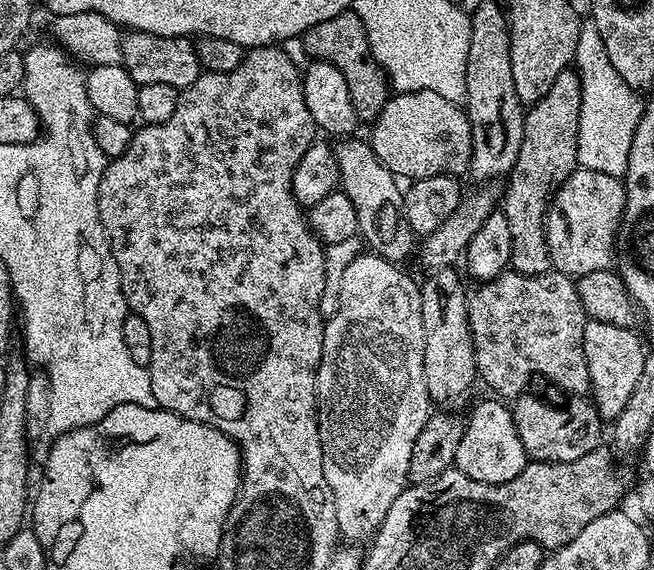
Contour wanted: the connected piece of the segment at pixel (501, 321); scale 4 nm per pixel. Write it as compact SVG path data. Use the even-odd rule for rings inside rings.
M506 270L498 278L477 283L475 287L468 297L468 321L474 346L476 375L492 391L489 393L500 398L523 396L527 389L524 387L531 382L532 376L545 376L564 392L584 394L589 391L588 367L582 342L586 313L573 277L555 270L537 276L523 276Z

